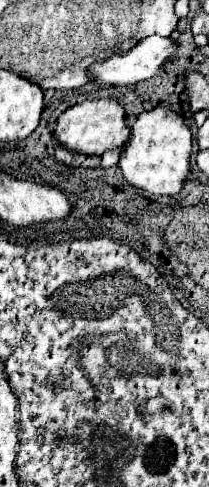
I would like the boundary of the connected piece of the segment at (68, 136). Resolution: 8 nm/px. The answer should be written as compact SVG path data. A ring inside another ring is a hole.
M99 99L99 101L83 101L69 107L59 115L53 137L73 153L97 155L101 157L105 151L119 149L129 139L129 127L125 125L125 111L115 99Z

